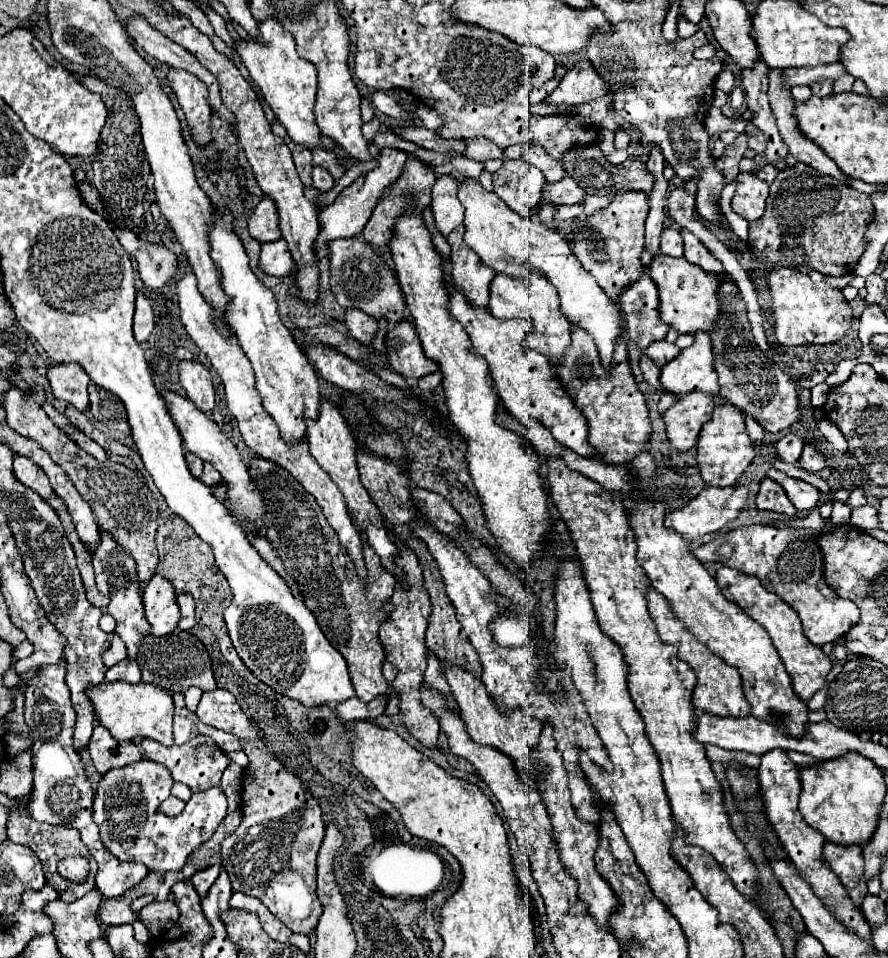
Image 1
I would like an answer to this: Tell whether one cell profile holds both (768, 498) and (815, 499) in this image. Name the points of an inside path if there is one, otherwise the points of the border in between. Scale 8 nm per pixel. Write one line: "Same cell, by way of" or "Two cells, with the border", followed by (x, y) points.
Two cells, with the border (764, 476), (777, 482), (782, 487), (782, 490), (785, 490), (789, 501), (798, 512)

